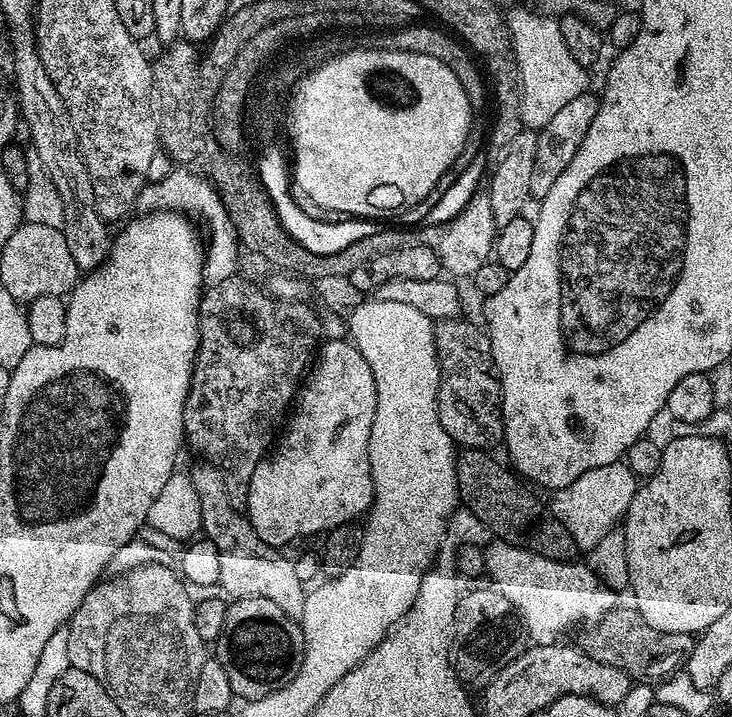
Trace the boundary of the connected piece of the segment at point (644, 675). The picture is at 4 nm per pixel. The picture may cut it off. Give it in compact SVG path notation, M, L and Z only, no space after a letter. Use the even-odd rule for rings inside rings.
M617 606L612 612L593 623L584 636L582 647L589 656L598 662L618 666L627 672L633 681L664 680L687 665L690 654L694 650L697 637L691 632L663 632L654 630L646 618L636 611L635 607Z

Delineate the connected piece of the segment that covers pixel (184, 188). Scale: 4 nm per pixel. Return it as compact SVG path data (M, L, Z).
M177 167L177 172L164 176L160 181L145 184L140 191L139 207L144 210L179 210L191 214L201 225L208 227L206 232L206 255L204 257L204 278L209 285L222 282L237 275L240 264L242 245L236 236L234 222L227 213L220 189L207 175L199 176L196 172L187 172L187 167Z

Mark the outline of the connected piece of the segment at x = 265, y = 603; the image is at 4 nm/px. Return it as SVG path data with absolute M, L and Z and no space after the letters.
M242 596L228 604L226 626L219 640L214 645L215 659L219 660L222 670L230 678L230 690L233 697L241 701L261 700L266 694L274 694L274 690L282 690L298 674L304 661L304 632L301 630L297 617L285 614L270 598L261 596Z

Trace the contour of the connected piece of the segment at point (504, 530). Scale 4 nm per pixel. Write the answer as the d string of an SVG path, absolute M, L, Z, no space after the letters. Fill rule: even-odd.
M464 448L456 457L459 503L473 512L497 540L524 547L548 559L571 561L574 543L566 526L531 492L511 467L499 464L487 451Z

